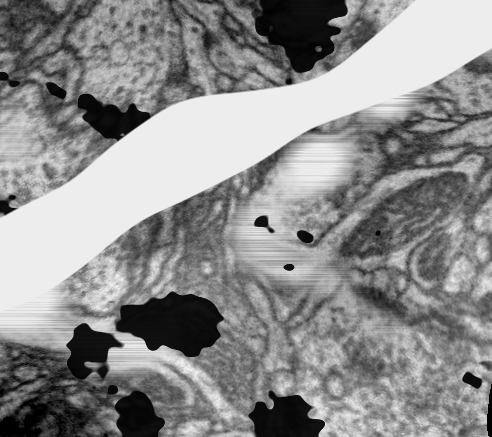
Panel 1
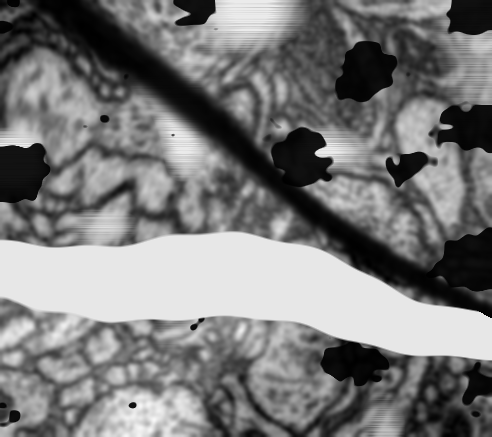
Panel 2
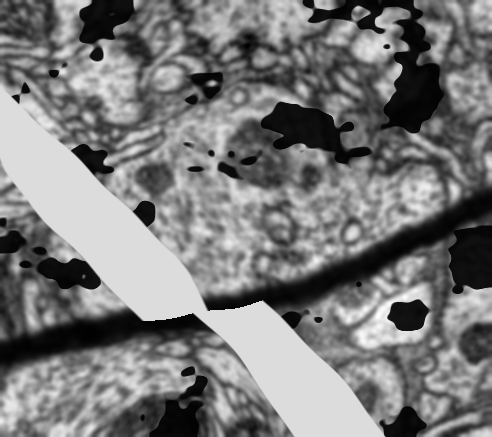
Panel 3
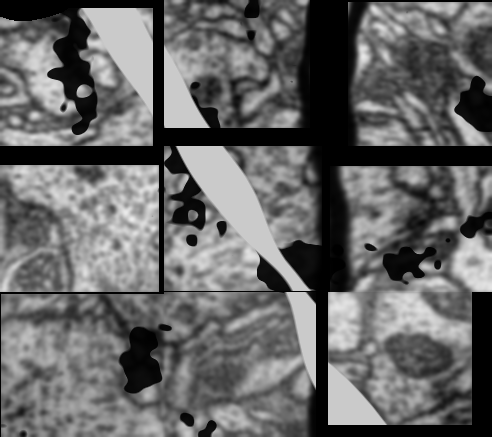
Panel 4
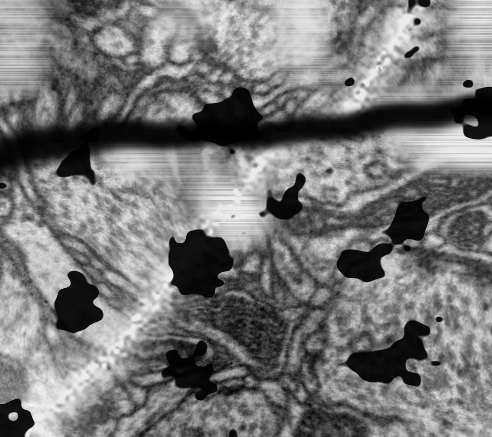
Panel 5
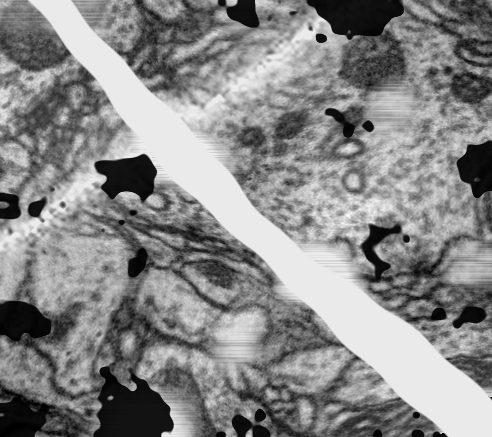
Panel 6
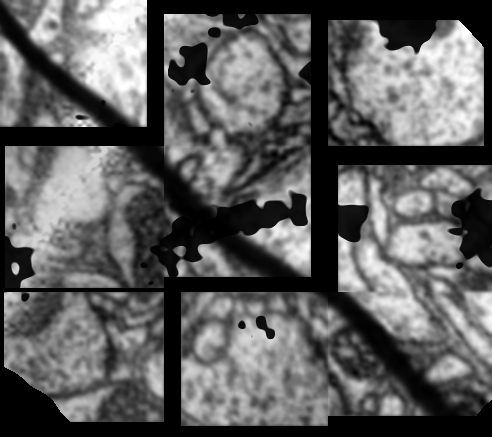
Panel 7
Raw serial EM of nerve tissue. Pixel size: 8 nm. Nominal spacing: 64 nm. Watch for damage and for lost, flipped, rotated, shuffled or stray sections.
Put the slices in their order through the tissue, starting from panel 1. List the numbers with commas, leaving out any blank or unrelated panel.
1, 5, 2, 7, 4, 3, 6

